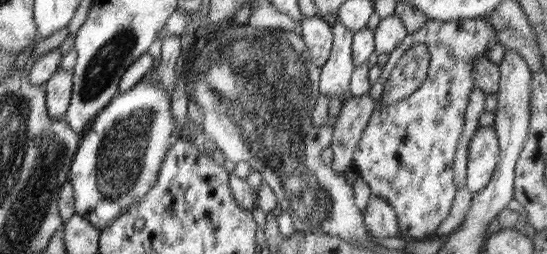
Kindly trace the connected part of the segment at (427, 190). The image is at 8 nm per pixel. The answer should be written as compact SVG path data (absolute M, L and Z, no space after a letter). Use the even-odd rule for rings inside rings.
M428 19L423 28L408 34L405 40L392 53L389 53L389 59L382 66L378 81L370 86L368 95L376 102L376 105L356 146L352 167L357 176L369 185L372 196L386 200L393 207L401 238L435 237L437 228L451 212L456 195L456 186L453 183L453 158L455 158L459 138L461 138L469 94L476 88L472 75L473 64L477 57L487 56L490 47L495 44L498 42L494 28L488 25L486 19L452 21ZM417 44L425 44L430 52L430 63L425 82L407 98L393 104L381 104L383 87L393 67L407 49Z

